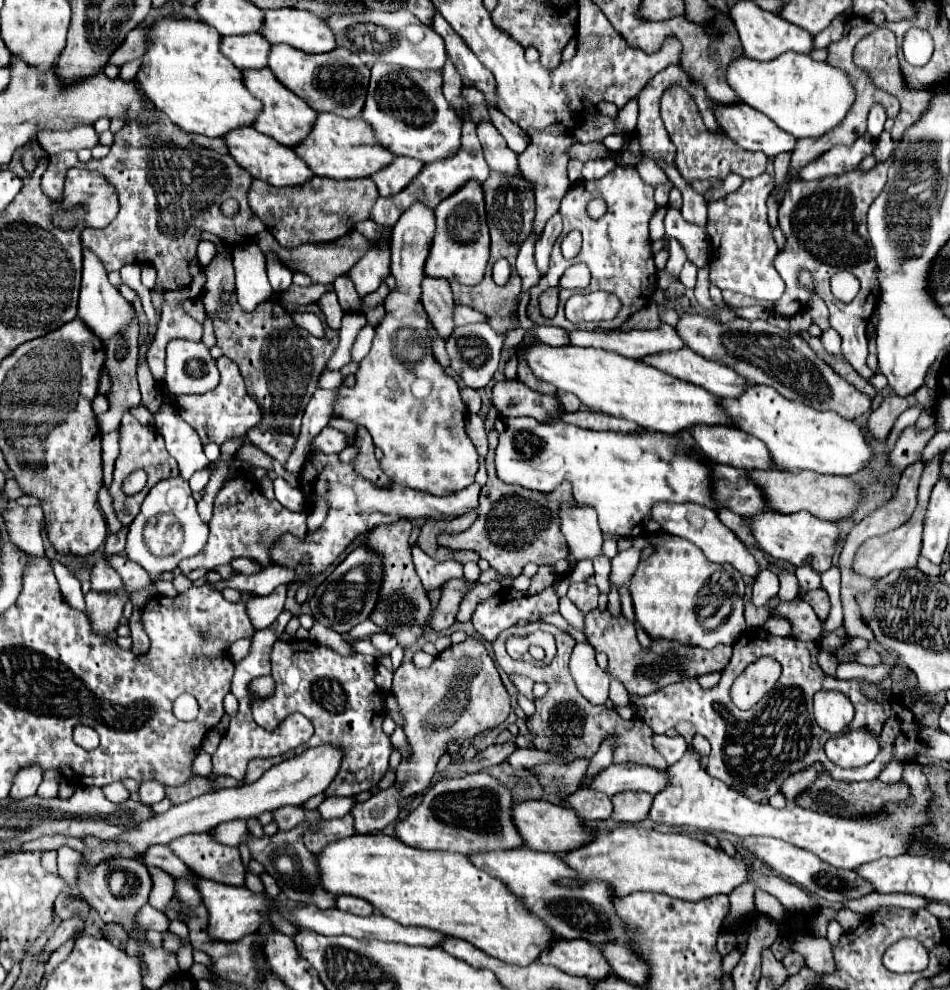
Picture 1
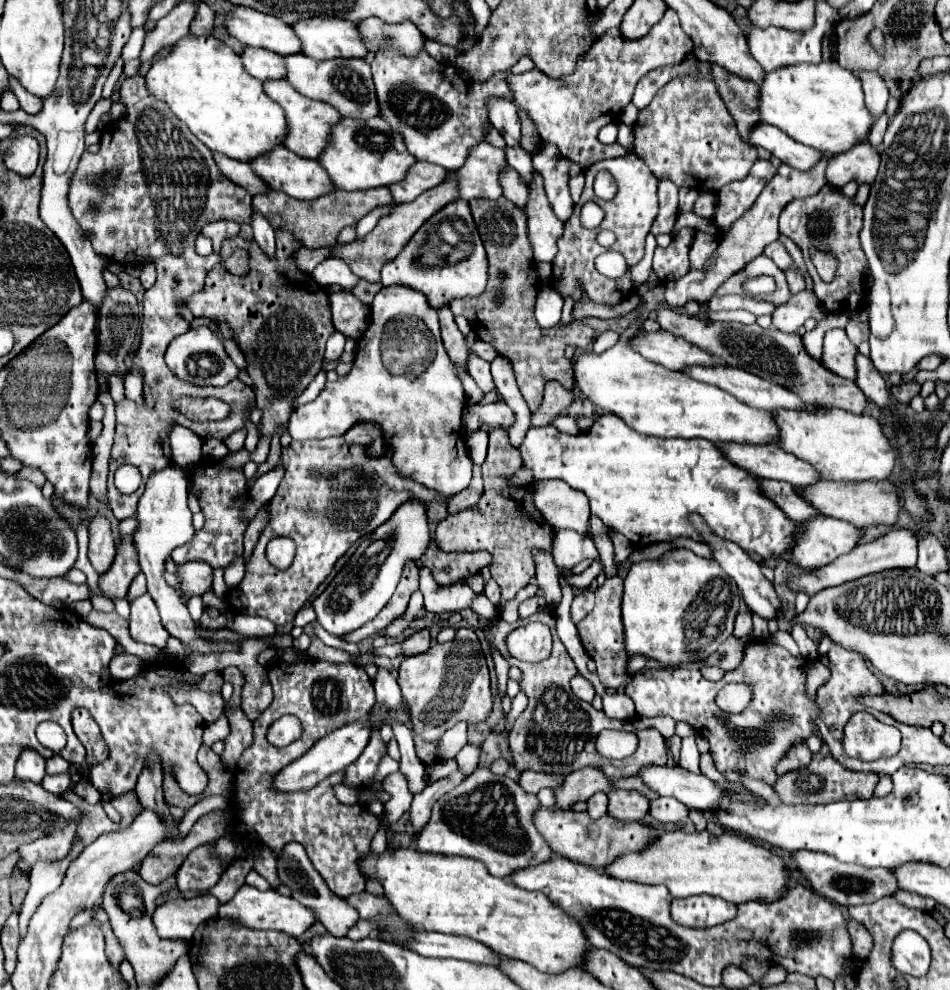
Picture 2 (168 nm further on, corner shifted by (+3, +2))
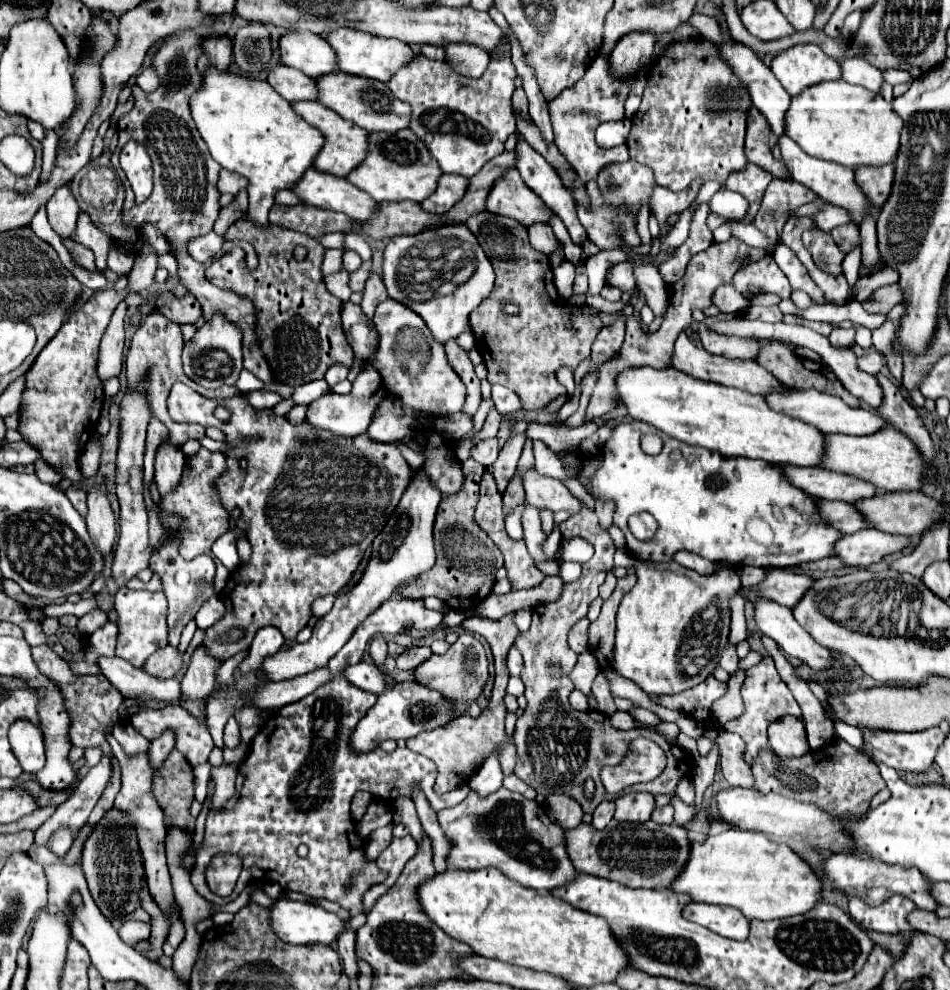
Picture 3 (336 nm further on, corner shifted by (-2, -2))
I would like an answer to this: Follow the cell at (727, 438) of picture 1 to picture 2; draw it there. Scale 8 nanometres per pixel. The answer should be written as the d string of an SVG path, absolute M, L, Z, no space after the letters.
M718 444L728 460L736 466L752 472L760 478L784 480L794 486L812 486L822 480L822 476L804 460L784 452L776 444L770 446L750 446L750 444Z

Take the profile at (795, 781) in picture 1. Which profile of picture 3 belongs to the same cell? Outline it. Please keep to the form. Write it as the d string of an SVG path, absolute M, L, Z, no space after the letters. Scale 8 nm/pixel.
M783 716L769 726L769 746L781 758L799 758L811 750L805 724L795 716Z

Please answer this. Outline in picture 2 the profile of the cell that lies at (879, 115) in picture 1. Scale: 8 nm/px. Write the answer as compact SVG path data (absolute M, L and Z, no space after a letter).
M858 72L856 76L862 82L868 110L874 112L874 118L880 118L880 114L886 110L886 102L888 102L886 82L876 72Z

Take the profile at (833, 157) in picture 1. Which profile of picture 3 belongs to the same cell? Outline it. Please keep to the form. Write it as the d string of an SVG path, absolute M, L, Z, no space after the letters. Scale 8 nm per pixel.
M883 164L881 168L877 168L877 166L857 168L855 170L855 180L857 180L857 186L871 200L871 204L881 206L891 192L893 164Z

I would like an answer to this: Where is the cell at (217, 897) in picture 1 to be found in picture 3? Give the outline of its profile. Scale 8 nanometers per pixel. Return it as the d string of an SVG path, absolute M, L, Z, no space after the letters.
M281 898L269 906L269 926L289 944L331 944L343 930L343 920L319 906Z

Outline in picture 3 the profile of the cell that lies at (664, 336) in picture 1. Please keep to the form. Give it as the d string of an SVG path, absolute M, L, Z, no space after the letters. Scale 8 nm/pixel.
M682 331L675 342L675 352L671 356L671 366L675 370L681 370L689 376L695 376L699 380L709 380L709 382L717 382L717 384L723 384L723 386L733 386L733 388L739 388L739 390L745 390L745 392L751 392L751 394L765 394L773 388L779 388L781 382L775 380L775 376L771 372L767 372L765 368L761 368L755 360L731 360L731 358L725 358L725 356L715 356L715 354L709 354L705 348L701 346L695 346L685 331Z

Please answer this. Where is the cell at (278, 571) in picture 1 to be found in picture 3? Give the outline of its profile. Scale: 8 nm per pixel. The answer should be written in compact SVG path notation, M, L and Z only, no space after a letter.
M192 619L183 629L181 634L181 639L179 643L179 650L185 652L189 646L190 641L192 640L194 633L198 629L196 622Z

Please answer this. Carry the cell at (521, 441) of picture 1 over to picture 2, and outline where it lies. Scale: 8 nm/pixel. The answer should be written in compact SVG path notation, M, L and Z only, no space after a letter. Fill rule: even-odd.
M616 414L600 416L588 432L578 436L564 434L554 426L530 428L524 444L518 448L526 468L534 470L534 480L558 478L568 486L582 490L590 500L590 510L608 528L624 534L634 548L644 548L656 542L668 542L676 538L690 538L704 542L700 532L694 528L690 514L700 514L712 534L722 540L738 544L742 550L756 552L762 558L776 558L796 544L796 534L802 526L790 520L770 498L764 496L754 474L732 464L720 448L708 440L684 440L684 438L656 438L646 436L624 424ZM752 506L764 514L766 520L746 520L744 510Z

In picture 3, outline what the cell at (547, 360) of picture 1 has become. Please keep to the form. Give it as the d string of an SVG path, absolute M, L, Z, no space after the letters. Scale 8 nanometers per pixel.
M649 366L625 368L621 374L617 374L615 388L619 394L619 402L627 408L627 414L633 420L651 424L659 428L661 432L665 432L667 436L673 436L685 444L703 446L703 448L721 452L723 456L761 458L769 464L793 464L793 466L819 466L821 464L823 434L815 426L803 424L801 420L769 410L763 396L741 392L737 388L725 388L721 384L709 384L673 368L655 370Z

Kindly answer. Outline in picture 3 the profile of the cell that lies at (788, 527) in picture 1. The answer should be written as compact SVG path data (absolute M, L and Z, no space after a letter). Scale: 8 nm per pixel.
M863 528L861 532L843 534L841 540L837 540L837 546L833 550L835 556L845 562L845 566L863 568L907 546L909 546L907 536L893 536L873 528Z

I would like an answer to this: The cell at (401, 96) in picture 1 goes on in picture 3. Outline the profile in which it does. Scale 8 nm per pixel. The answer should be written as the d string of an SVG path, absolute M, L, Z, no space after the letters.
M495 6L489 8L489 16L505 32L505 44L501 44L505 52L501 52L501 56L491 56L481 78L461 76L447 62L429 60L419 54L409 60L409 64L403 64L387 82L393 96L411 104L409 128L421 142L425 142L429 154L437 160L437 164L441 164L441 170L465 178L477 174L493 156L499 156L507 136L517 130L517 118L511 102L517 72L511 62L511 40L507 36L509 24Z

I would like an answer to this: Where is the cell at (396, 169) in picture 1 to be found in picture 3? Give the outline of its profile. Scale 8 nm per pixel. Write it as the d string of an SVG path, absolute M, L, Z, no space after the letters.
M443 174L441 180L437 182L437 192L433 192L433 196L425 198L421 202L421 208L425 208L425 212L429 212L429 214L441 214L441 212L449 210L457 200L463 198L465 188L467 188L465 176Z

